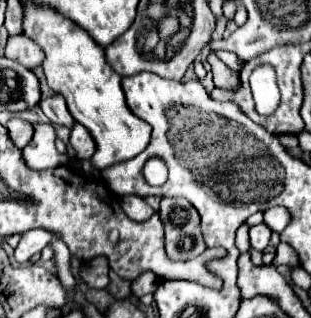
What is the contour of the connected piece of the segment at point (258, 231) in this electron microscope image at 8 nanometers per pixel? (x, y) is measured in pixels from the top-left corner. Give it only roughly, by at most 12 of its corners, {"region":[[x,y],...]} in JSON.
{"region":[[265,224],[249,230],[251,248],[263,252],[269,246],[271,230]]}

